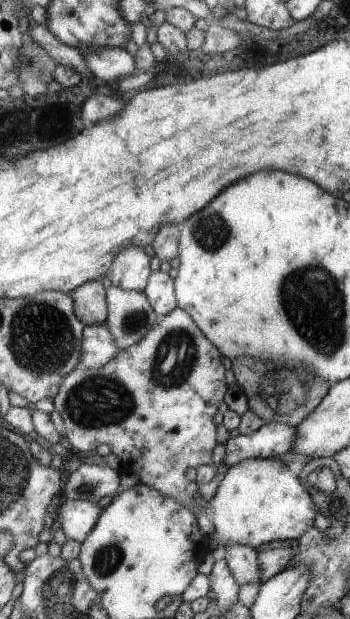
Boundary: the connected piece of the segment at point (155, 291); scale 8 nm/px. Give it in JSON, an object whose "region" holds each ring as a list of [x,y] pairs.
{"region":[[[152,272],[143,292],[159,318],[177,308],[174,280],[168,272]]]}

